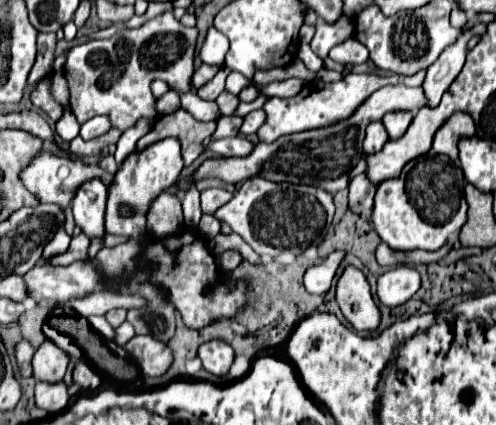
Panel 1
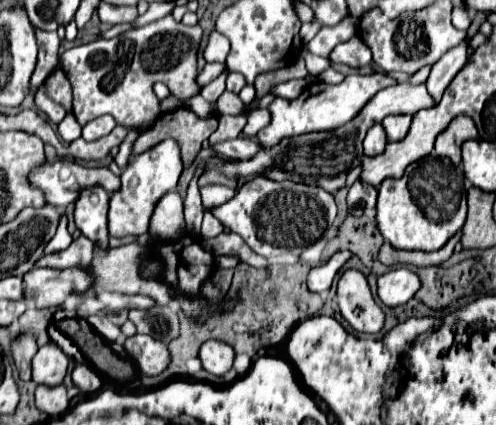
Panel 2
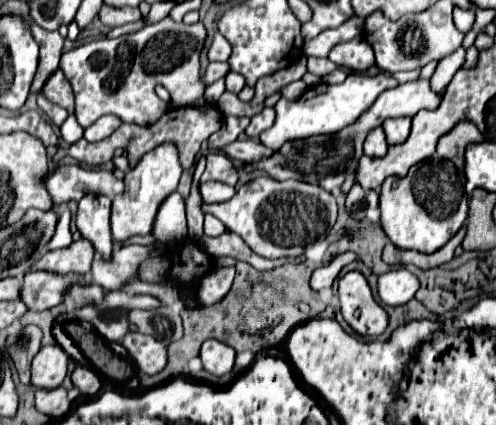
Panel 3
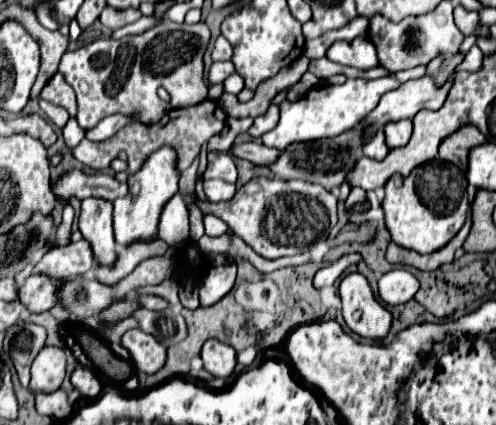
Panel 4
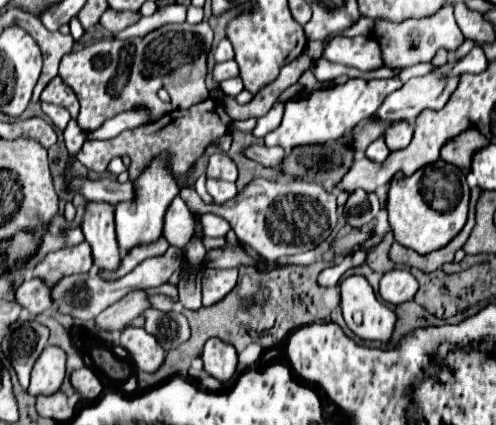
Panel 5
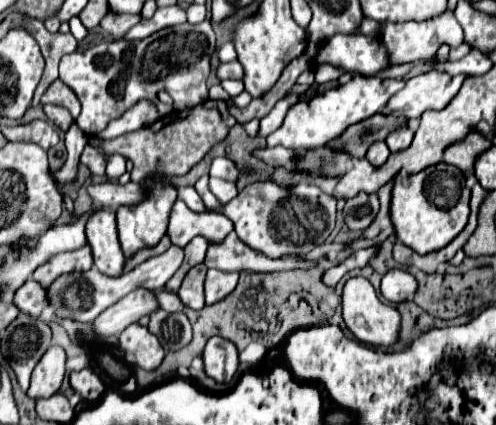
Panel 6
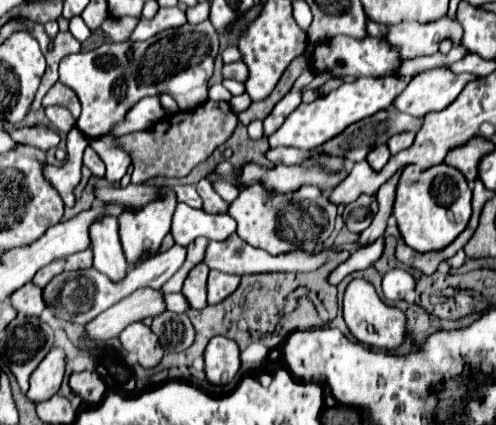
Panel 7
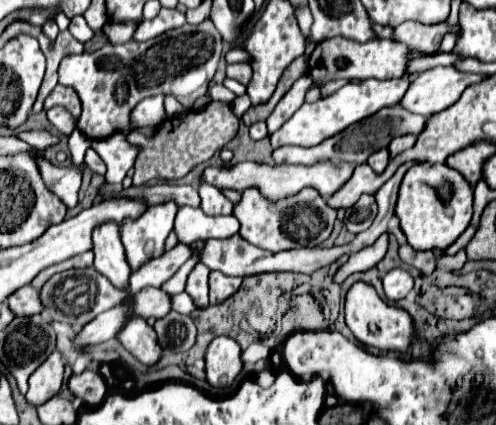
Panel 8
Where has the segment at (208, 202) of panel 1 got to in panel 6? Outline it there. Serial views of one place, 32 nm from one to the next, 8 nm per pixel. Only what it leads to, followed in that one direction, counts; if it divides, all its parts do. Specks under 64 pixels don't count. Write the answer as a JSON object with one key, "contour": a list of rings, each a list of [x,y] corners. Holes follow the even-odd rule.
{"contour":[[[210,178],[210,190],[218,196],[220,202],[230,202],[232,198],[236,198],[238,190],[236,190],[236,184],[234,182],[228,182],[228,180],[222,180],[222,178]]]}

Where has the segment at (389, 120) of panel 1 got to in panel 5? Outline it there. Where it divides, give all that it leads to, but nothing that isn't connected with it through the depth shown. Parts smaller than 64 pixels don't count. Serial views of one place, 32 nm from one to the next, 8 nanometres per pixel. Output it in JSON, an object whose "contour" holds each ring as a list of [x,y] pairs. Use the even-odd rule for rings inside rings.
{"contour":[[[402,120],[398,124],[392,124],[388,130],[386,130],[386,144],[390,150],[398,150],[398,148],[406,148],[412,140],[412,126]]]}

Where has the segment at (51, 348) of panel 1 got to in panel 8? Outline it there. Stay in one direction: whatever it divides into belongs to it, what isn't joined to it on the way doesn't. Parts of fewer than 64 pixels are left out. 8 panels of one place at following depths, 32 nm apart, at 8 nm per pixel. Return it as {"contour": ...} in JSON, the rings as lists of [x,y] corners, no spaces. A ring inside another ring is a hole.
{"contour":[[[52,352],[52,356],[30,376],[30,388],[26,394],[28,404],[40,406],[52,396],[60,392],[62,386],[62,374],[64,374],[64,362],[60,352]]]}

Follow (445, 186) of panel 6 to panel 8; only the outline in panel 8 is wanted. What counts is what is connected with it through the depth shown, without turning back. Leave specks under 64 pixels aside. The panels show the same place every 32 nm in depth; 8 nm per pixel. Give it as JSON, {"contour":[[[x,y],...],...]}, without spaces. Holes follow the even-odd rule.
{"contour":[[[446,164],[414,166],[406,172],[400,184],[396,216],[400,218],[400,226],[414,250],[446,250],[470,224],[472,188],[460,172],[448,168]]]}

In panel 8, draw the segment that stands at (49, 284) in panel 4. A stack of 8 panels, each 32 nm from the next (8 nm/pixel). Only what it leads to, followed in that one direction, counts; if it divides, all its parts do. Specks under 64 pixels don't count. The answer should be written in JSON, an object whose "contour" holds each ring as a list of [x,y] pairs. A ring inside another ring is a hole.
{"contour":[[[24,286],[24,288],[16,290],[12,296],[8,296],[6,302],[16,316],[34,316],[34,314],[42,312],[38,292],[32,286]]]}

